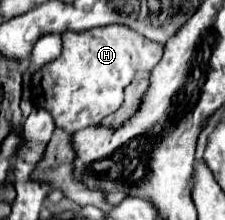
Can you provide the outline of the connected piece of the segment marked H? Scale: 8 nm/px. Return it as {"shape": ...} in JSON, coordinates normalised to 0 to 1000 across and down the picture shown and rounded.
{"shape":[[[476,114],[476,123],[422,123],[396,141],[360,141],[360,150],[324,150],[298,141],[280,150],[280,241],[253,277],[236,277],[227,295],[191,305],[173,332],[147,341],[138,359],[138,405],[164,441],[164,486],[209,495],[236,541],[244,568],[271,586],[298,586],[307,605],[333,605],[342,586],[378,586],[404,568],[431,568],[458,532],[493,523],[502,505],[520,505],[547,468],[547,405],[573,386],[573,368],[591,359],[600,323],[653,314],[671,323],[724,259],[724,205],[689,195],[653,168],[636,168],[627,150],[556,123],[556,114]]]}

